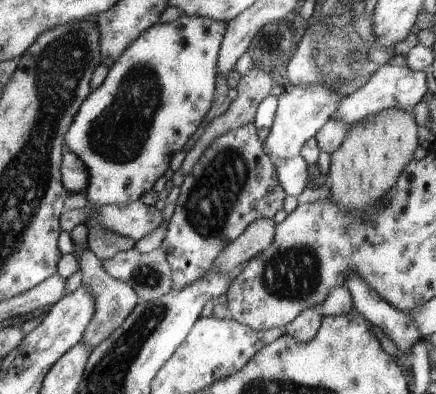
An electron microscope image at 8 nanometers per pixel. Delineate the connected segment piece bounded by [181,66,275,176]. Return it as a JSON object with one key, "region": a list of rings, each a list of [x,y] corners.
{"region":[[[254,66],[249,73],[242,75],[238,81],[238,95],[234,102],[231,102],[227,111],[214,118],[205,132],[198,138],[192,149],[186,154],[181,164],[181,170],[185,176],[192,167],[199,162],[203,150],[221,134],[229,130],[252,123],[257,113],[260,102],[270,95],[270,90],[274,88],[275,82],[270,77],[270,73]]]}

